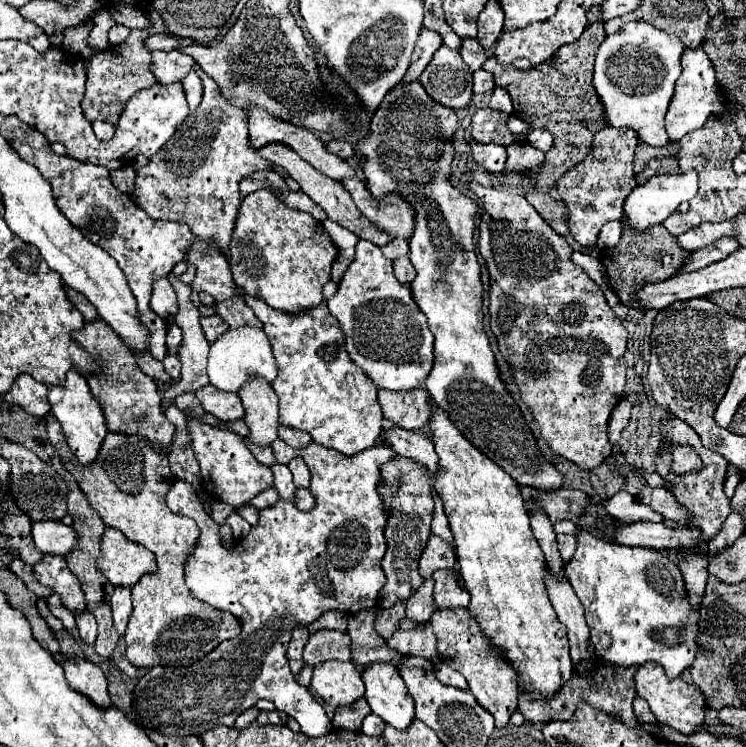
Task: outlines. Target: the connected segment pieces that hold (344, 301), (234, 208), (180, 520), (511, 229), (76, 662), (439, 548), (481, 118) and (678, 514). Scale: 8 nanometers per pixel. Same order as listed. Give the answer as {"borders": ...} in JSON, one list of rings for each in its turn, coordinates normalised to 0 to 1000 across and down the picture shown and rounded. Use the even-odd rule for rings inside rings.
{"borders":[[[[483,320],[477,328],[477,344],[472,355],[464,360],[453,390],[440,403],[442,416],[456,430],[458,443],[464,446],[464,467],[472,478],[472,483],[491,497],[491,502],[515,521],[523,523],[544,523],[555,518],[566,518],[571,505],[579,497],[582,483],[582,465],[579,465],[579,446],[571,432],[571,422],[552,406],[550,387],[542,384],[525,365],[525,349],[515,344],[507,328]]],[[[265,87],[260,95],[273,111],[271,138],[239,167],[233,183],[201,210],[201,218],[182,232],[182,253],[177,261],[201,290],[244,296],[255,301],[265,320],[287,325],[295,339],[306,341],[306,325],[324,272],[319,248],[330,234],[359,226],[362,218],[351,216],[343,199],[335,199],[330,151],[314,146]]],[[[67,552],[62,564],[64,564],[64,569],[62,569],[64,588],[75,598],[83,622],[102,641],[102,647],[107,649],[107,655],[115,663],[115,668],[121,671],[121,676],[137,692],[139,703],[161,708],[174,724],[193,730],[196,735],[201,735],[209,743],[212,762],[204,770],[193,770],[180,786],[174,786],[180,818],[172,829],[172,842],[169,842],[169,853],[166,853],[172,885],[182,893],[190,893],[190,896],[193,893],[209,893],[209,890],[252,893],[252,890],[263,888],[265,882],[276,880],[298,858],[306,858],[306,855],[322,850],[322,831],[311,821],[292,818],[292,815],[282,813],[279,807],[271,807],[268,802],[257,799],[255,788],[249,786],[247,754],[255,746],[255,740],[260,738],[268,711],[257,695],[244,692],[244,689],[233,689],[223,676],[223,660],[233,647],[233,636],[228,631],[225,614],[217,612],[214,606],[206,606],[206,601],[201,601],[201,596],[196,596],[196,590],[185,590],[185,585],[164,585],[155,580],[145,580],[139,593],[137,593],[131,617],[126,617],[126,622],[105,622],[99,606],[88,596],[88,588],[83,585],[83,573],[80,566],[75,564],[75,558]]],[[[633,240],[627,253],[649,274],[641,333],[657,365],[657,440],[665,448],[668,467],[686,494],[697,534],[724,569],[727,588],[745,609],[791,631],[820,609],[812,574],[820,548],[836,531],[839,491],[828,489],[828,478],[839,470],[842,446],[815,411],[807,387],[767,352],[761,323],[743,312],[700,261],[681,258],[673,250],[646,250]]],[[[88,882],[86,901],[88,901],[91,917],[99,925],[115,930],[134,949],[147,946],[147,933],[142,925],[142,906],[131,890],[115,882]]],[[[579,716],[574,722],[574,730],[563,746],[563,767],[568,775],[576,775],[582,770],[582,764],[587,762],[603,762],[609,764],[611,759],[611,740],[609,740],[609,730],[598,727],[595,722]]],[[[641,146],[633,157],[633,183],[641,191],[662,191],[662,194],[686,194],[689,183],[684,173],[678,170],[681,151],[673,149],[660,149],[660,146]]],[[[863,652],[858,660],[850,663],[853,671],[871,676],[879,687],[885,687],[890,695],[901,695],[906,700],[920,700],[925,697],[925,689],[920,687],[920,681],[914,676],[909,676],[901,665],[901,660],[895,660],[893,655],[879,655],[879,652]]]]}

